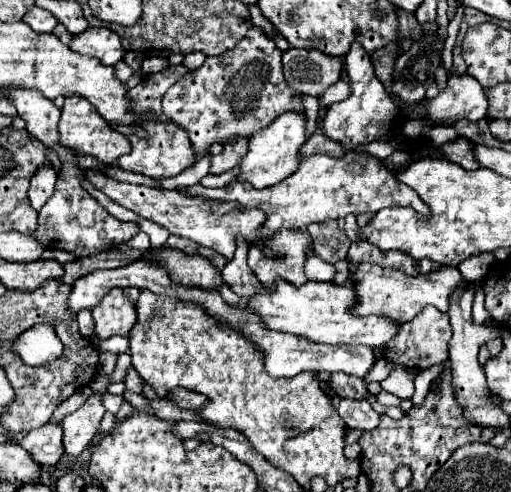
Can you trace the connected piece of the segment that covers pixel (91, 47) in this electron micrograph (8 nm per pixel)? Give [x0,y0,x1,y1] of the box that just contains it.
[71,27,123,65]

